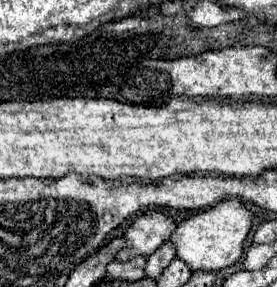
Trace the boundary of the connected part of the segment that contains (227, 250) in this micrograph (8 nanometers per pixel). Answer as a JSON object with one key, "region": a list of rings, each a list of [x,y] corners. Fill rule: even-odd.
{"region":[[[236,197],[224,199],[218,205],[184,219],[172,233],[170,241],[176,245],[176,257],[192,271],[220,271],[242,257],[244,241],[252,229],[252,211]]]}

